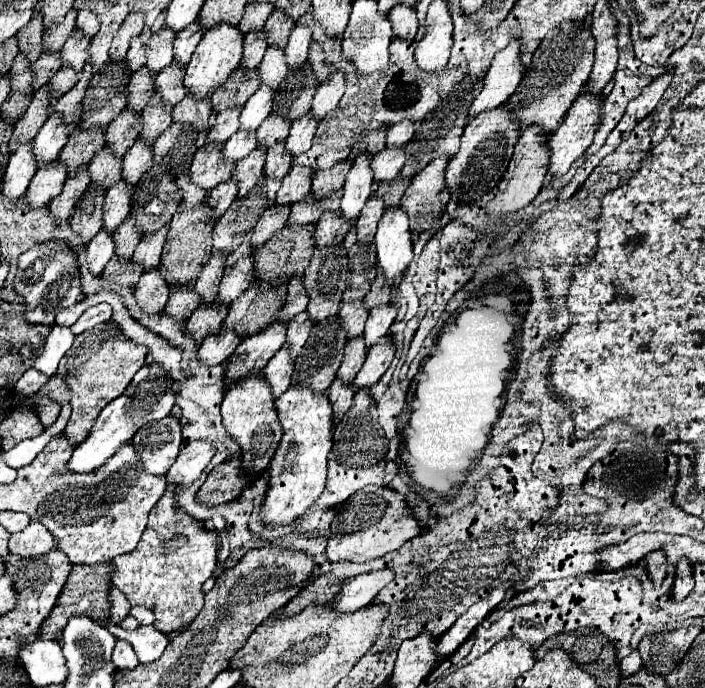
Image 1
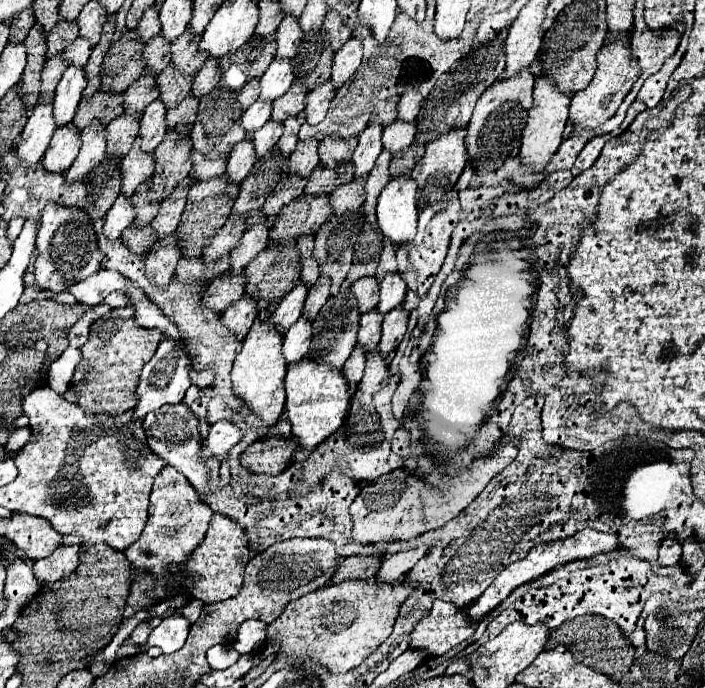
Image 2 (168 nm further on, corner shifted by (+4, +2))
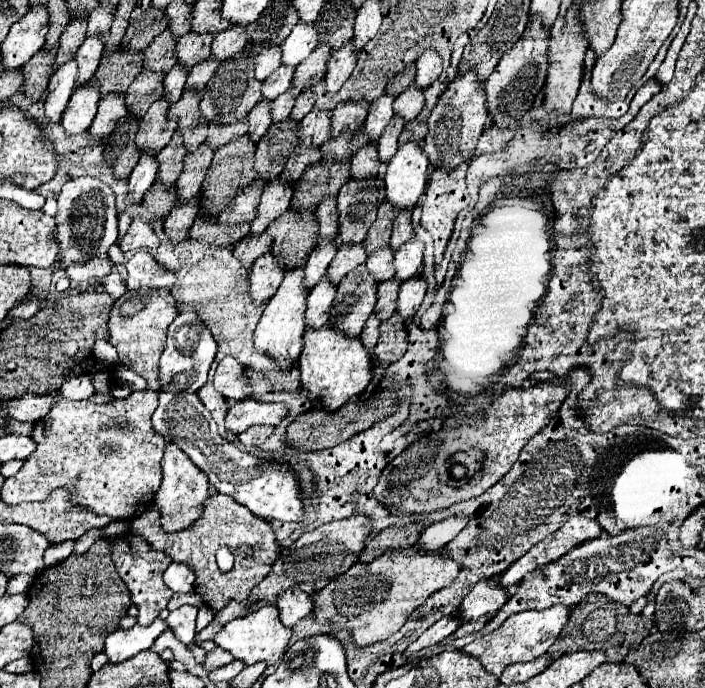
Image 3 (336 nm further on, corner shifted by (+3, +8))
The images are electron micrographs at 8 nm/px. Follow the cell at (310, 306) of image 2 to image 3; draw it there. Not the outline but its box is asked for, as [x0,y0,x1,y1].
[328,243,368,283]

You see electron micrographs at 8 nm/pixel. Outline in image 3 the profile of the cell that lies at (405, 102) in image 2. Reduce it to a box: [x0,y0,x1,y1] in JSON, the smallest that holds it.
[416,49,442,87]

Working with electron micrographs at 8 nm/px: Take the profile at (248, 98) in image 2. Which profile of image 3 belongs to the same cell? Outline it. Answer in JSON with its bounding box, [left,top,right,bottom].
[256,47,282,81]

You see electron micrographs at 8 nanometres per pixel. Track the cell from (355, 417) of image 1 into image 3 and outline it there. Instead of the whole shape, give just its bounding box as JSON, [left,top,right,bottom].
[374,313,408,363]

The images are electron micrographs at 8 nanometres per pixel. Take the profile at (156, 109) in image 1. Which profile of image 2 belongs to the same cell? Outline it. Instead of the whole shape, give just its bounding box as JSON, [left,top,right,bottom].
[157,65,193,109]

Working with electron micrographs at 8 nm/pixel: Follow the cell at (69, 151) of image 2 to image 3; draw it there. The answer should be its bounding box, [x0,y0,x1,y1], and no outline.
[62,83,98,135]

